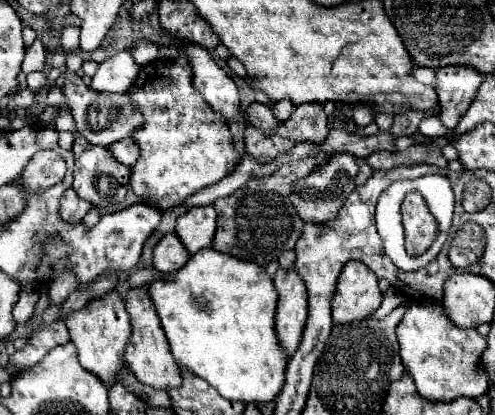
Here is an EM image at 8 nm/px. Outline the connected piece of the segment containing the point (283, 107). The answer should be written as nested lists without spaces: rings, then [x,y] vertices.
[[[287,98],[273,104],[273,112],[275,112],[275,116],[277,116],[281,122],[289,120],[291,114],[293,114],[293,110],[295,110],[295,104],[293,104],[291,100],[287,100]]]

